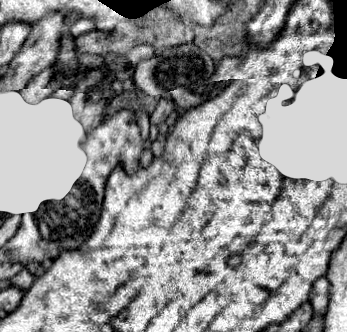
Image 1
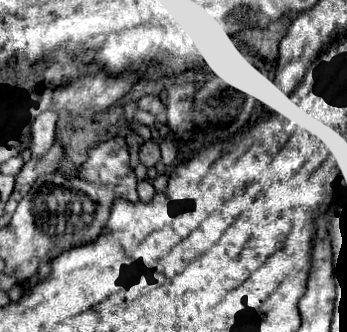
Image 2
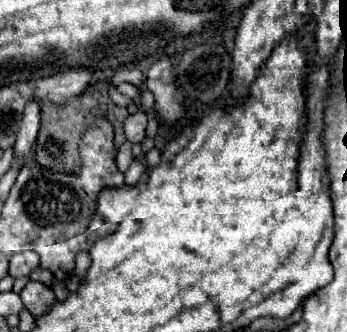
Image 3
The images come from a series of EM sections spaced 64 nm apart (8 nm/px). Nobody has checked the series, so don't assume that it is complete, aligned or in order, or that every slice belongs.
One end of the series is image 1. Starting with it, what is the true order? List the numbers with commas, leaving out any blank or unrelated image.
1, 2, 3

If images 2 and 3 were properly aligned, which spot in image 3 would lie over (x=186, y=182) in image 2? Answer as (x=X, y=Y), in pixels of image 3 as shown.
(x=177, y=142)

